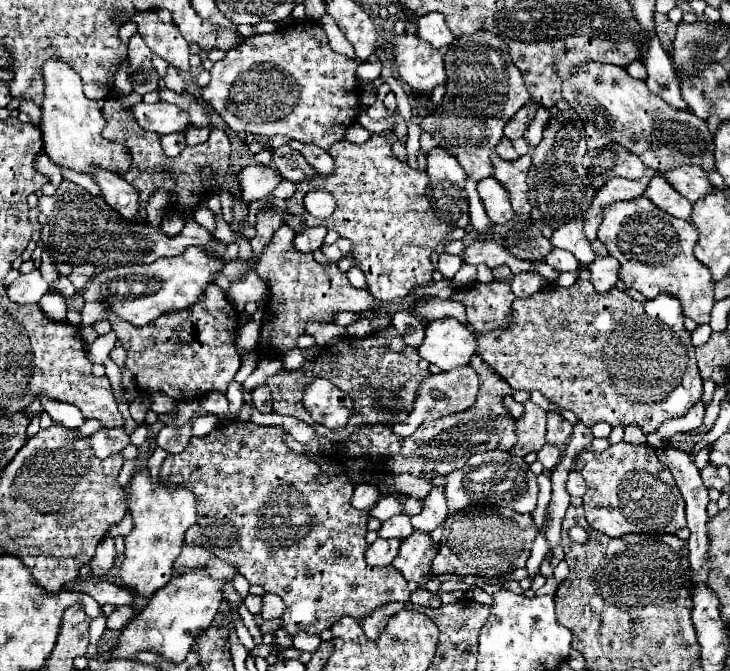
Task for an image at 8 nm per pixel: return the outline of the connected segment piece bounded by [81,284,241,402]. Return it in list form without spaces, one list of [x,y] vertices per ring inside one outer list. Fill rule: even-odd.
[[[217,284],[207,288],[195,308],[189,308],[187,312],[171,312],[171,316],[161,316],[159,320],[141,328],[135,328],[131,322],[125,322],[113,312],[107,312],[107,306],[107,302],[85,302],[81,310],[81,326],[89,326],[91,322],[99,320],[107,320],[111,324],[117,338],[123,342],[123,348],[127,350],[125,366],[133,372],[141,394],[151,396],[155,392],[163,392],[181,402],[203,396],[209,390],[225,392],[227,384],[241,366],[233,346],[239,316]]]

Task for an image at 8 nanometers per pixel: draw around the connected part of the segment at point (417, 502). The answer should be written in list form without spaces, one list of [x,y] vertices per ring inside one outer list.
[[[411,496],[411,502],[401,502],[403,514],[407,514],[407,516],[419,514],[421,508],[423,508],[423,502],[425,502],[425,498],[415,498],[415,496]]]

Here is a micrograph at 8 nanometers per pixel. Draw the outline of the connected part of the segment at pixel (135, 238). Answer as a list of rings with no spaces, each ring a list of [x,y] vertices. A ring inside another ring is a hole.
[[[63,180],[53,196],[39,198],[39,208],[45,216],[55,216],[55,250],[51,250],[51,254],[55,252],[55,264],[95,264],[103,268],[149,264],[157,258],[181,254],[187,246],[205,246],[207,252],[215,252],[217,256],[223,256],[225,252],[225,242],[215,240],[195,220],[187,222],[179,236],[169,238],[159,226],[141,226],[123,220],[123,216],[119,216],[119,212],[107,206],[101,198],[91,196],[71,180]]]

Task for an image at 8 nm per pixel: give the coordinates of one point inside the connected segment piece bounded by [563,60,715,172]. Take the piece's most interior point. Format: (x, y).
(617, 108)

